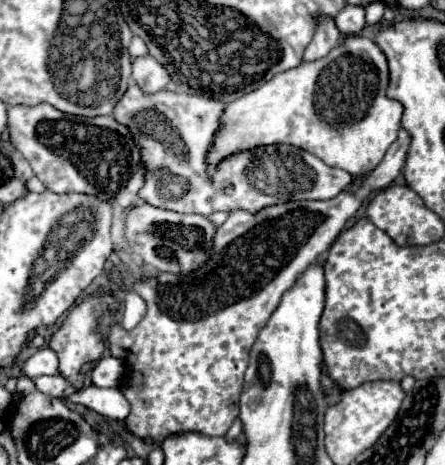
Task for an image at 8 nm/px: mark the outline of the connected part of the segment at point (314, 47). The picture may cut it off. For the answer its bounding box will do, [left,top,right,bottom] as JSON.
[303,19,339,63]

